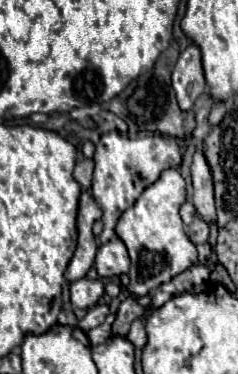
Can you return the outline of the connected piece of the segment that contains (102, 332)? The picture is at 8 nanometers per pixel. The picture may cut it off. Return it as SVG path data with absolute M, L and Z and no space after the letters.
M108 314L106 320L104 320L100 326L96 326L94 330L88 332L88 340L90 340L92 346L104 344L104 342L110 338L110 330L112 330L112 322L114 322L114 320L116 320L116 314Z

